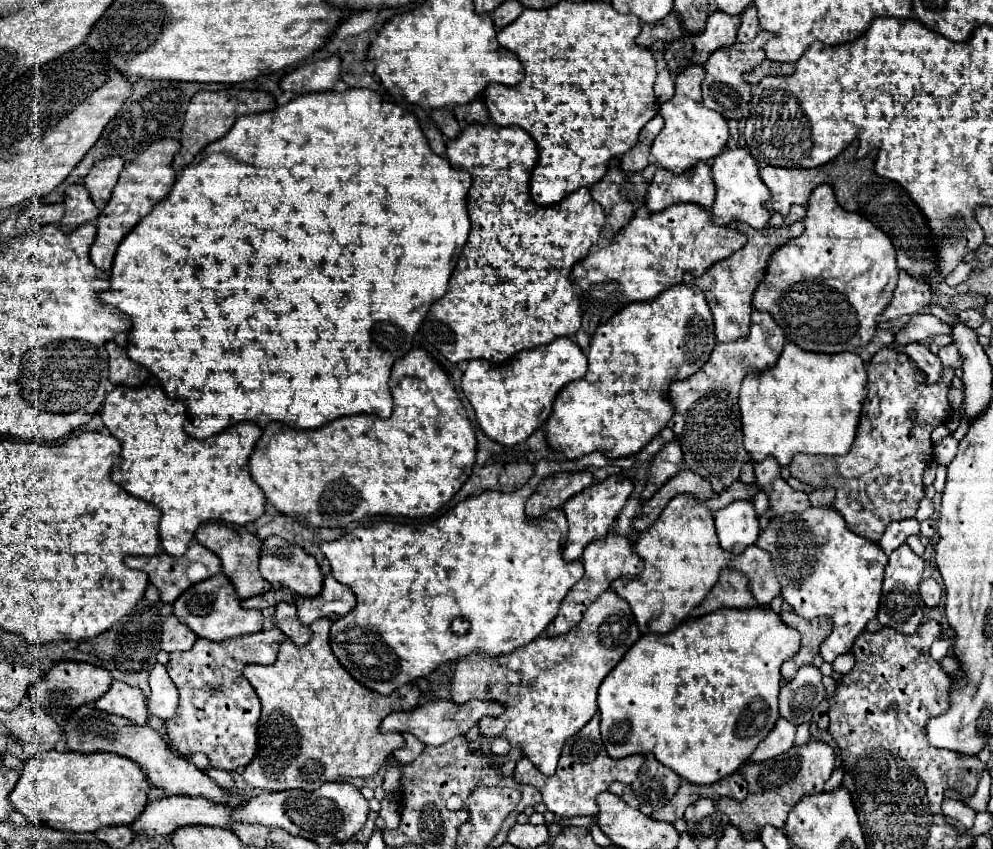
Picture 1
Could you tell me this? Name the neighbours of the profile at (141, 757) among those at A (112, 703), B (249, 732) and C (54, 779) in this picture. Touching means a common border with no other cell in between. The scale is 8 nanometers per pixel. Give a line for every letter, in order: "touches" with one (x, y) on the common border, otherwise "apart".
A: touches (118, 715)
B: touches (177, 751)
C: touches (117, 754)

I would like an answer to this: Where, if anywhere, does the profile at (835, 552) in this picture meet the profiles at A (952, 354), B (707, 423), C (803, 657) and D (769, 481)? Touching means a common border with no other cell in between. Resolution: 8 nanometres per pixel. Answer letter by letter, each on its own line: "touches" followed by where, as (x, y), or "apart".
A: apart
B: apart
C: touches (815, 617)
D: touches (792, 512)

